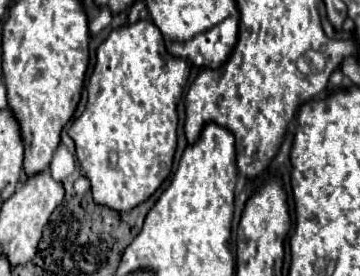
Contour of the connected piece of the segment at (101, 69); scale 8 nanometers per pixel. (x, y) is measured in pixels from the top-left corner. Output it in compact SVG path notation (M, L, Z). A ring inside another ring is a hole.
M152 21L114 29L98 47L86 109L68 129L98 205L118 213L132 211L154 195L170 175L176 151L176 107L188 73L188 63L166 51L162 35L158 41L158 27Z

